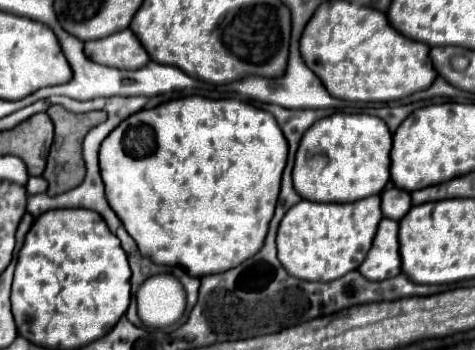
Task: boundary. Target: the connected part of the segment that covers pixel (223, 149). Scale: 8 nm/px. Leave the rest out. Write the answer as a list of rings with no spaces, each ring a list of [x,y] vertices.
[[[199,95],[175,99],[163,105],[157,105],[155,109],[139,111],[131,117],[127,117],[117,129],[109,133],[109,137],[103,141],[99,151],[99,165],[101,165],[101,177],[105,183],[105,193],[111,209],[119,215],[123,227],[127,233],[135,239],[139,251],[143,255],[149,255],[155,263],[163,265],[179,265],[185,267],[193,277],[203,277],[211,273],[223,273],[227,269],[233,269],[235,265],[243,263],[247,257],[253,257],[265,241],[269,221],[273,217],[277,197],[279,197],[279,185],[281,185],[281,173],[287,163],[287,141],[271,113],[257,109],[249,103],[243,103],[239,99],[207,99]]]

